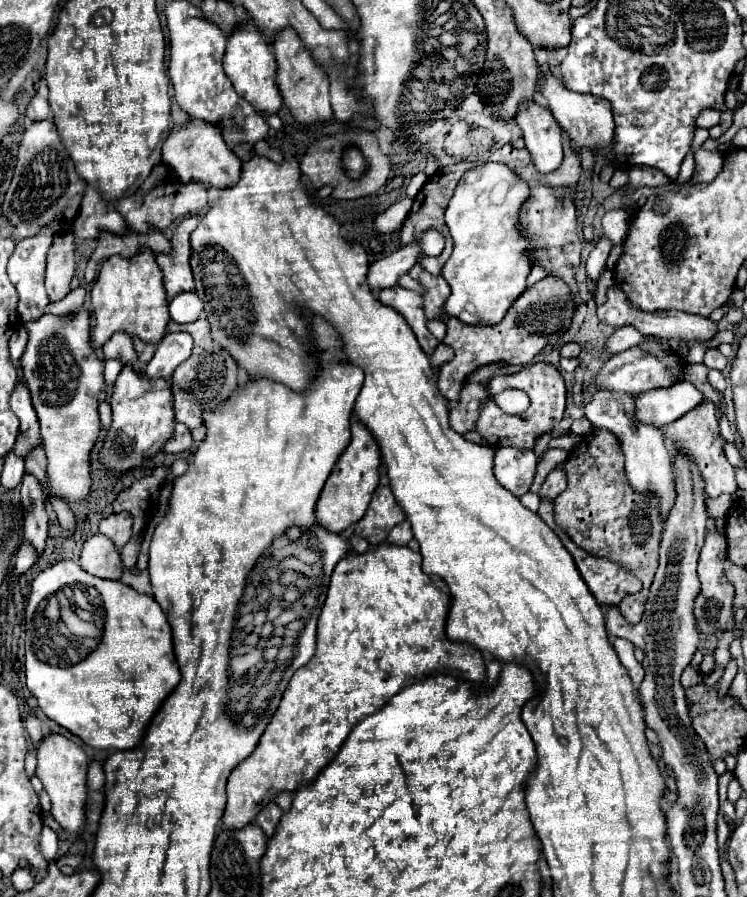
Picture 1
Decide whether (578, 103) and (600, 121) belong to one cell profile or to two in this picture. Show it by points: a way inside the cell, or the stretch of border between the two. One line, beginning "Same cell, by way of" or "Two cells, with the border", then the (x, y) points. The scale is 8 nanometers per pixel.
Same cell, by way of (593, 114)

